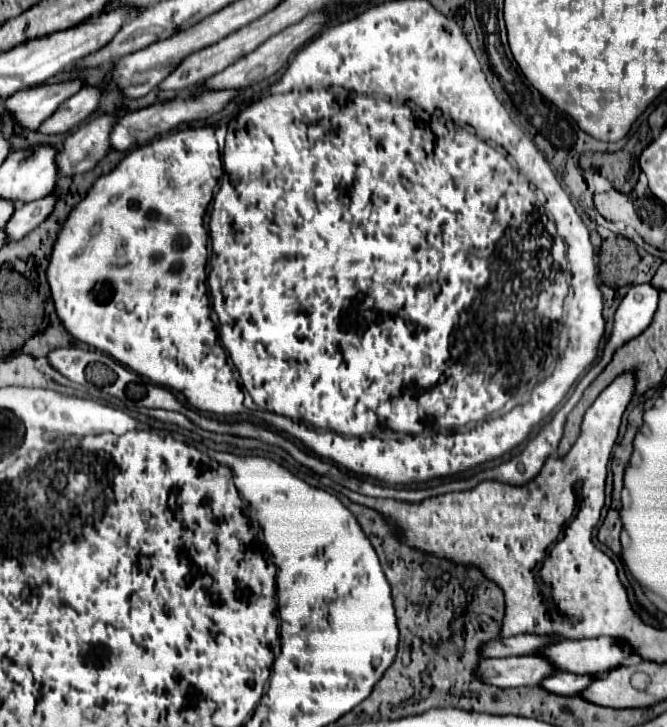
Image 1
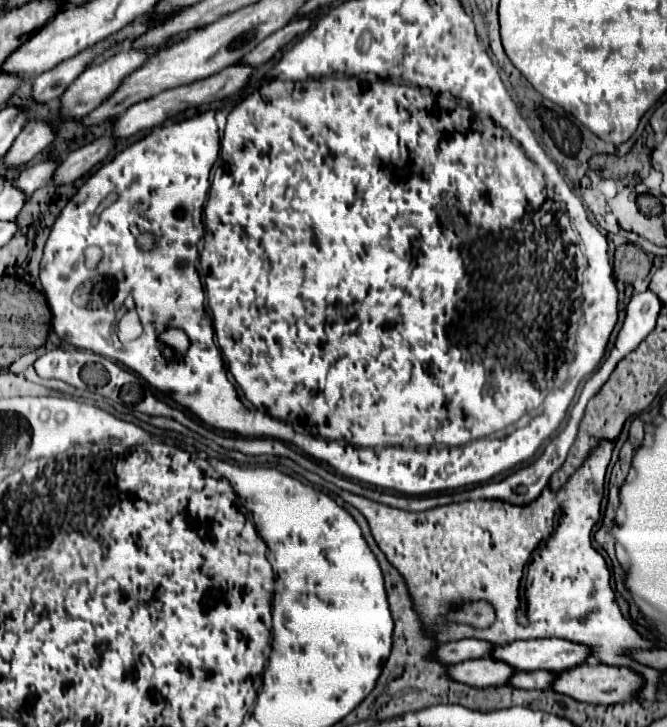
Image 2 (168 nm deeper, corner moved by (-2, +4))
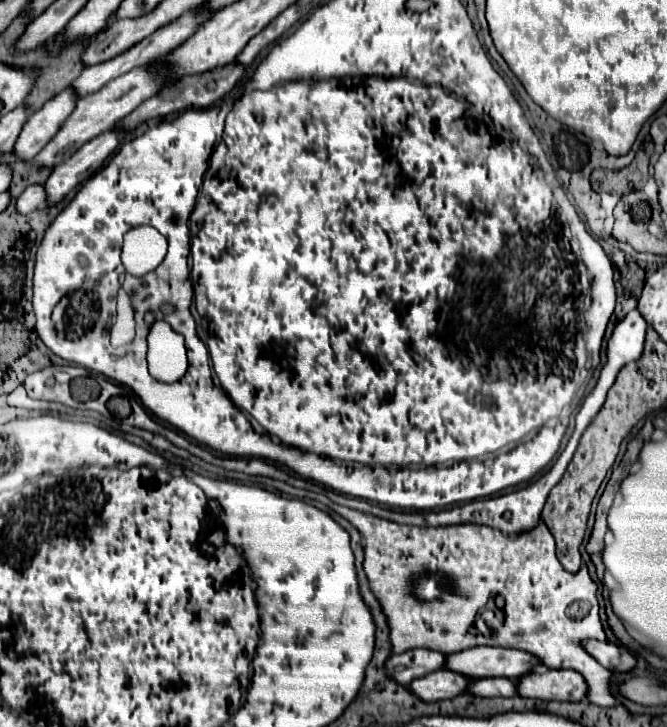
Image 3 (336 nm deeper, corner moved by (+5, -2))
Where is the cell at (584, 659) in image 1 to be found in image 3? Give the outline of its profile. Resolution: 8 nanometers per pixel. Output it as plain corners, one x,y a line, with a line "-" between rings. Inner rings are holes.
475,646
457,654
451,654
445,668
459,672
469,678
491,678
503,676
517,680
529,674
533,668
541,666
537,656
517,648
497,648
497,646

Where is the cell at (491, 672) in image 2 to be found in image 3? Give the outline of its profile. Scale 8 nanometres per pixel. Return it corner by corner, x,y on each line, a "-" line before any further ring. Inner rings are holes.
441,668
433,674
417,678
409,686
413,692
417,692
417,696
421,696
421,700
447,700
463,694
471,682
473,680
467,676
459,676
453,670

